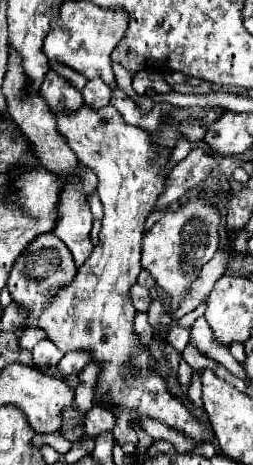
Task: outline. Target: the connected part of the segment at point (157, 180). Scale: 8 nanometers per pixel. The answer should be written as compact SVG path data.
M82 106L74 114L52 112L56 114L58 130L62 130L62 136L66 136L70 148L78 154L78 160L98 176L104 218L100 244L78 270L74 282L42 312L42 330L64 354L90 352L92 362L102 368L94 388L94 406L126 406L140 416L154 418L182 432L186 440L196 446L210 442L214 436L210 422L196 416L190 402L170 394L162 372L152 370L156 360L150 358L150 348L142 344L140 334L134 332L136 308L130 298L130 288L136 284L142 270L140 240L146 218L166 188L172 152L154 146L146 130L126 124L114 106L104 106L100 110Z

